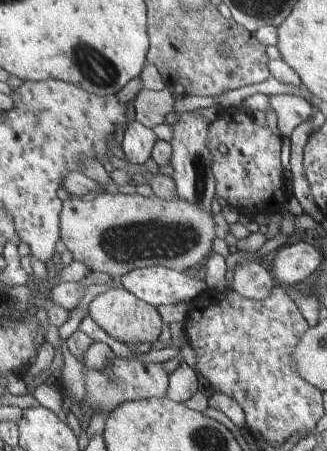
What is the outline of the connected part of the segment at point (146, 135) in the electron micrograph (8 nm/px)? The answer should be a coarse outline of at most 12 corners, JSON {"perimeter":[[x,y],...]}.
{"perimeter":[[136,119],[125,131],[122,148],[130,165],[153,159],[159,140]]}

